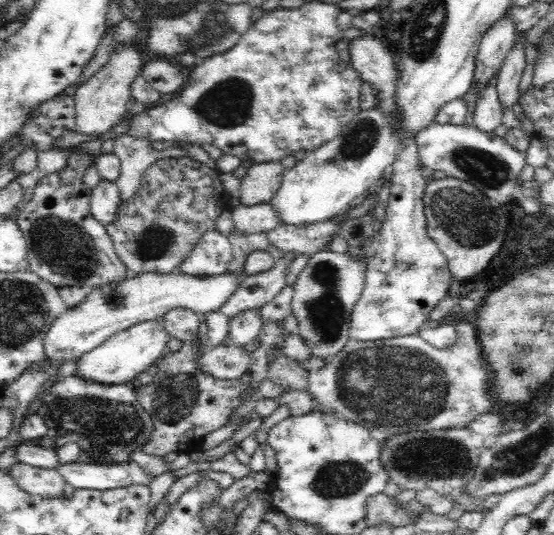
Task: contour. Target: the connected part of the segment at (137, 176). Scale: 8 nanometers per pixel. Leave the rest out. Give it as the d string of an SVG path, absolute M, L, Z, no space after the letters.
M128 133L120 135L114 141L114 153L120 159L120 174L114 181L119 191L120 204L136 194L136 190L140 188L143 172L157 160L182 158L187 155L180 148L159 151L154 148L154 141L147 138L135 138Z

